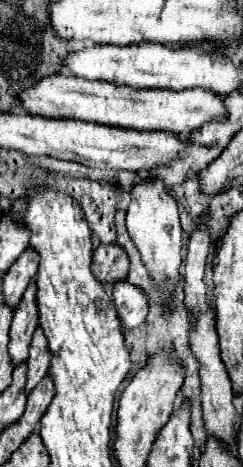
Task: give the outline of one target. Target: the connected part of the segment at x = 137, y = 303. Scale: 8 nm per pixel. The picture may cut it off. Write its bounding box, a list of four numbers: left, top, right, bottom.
[113,282,147,332]

